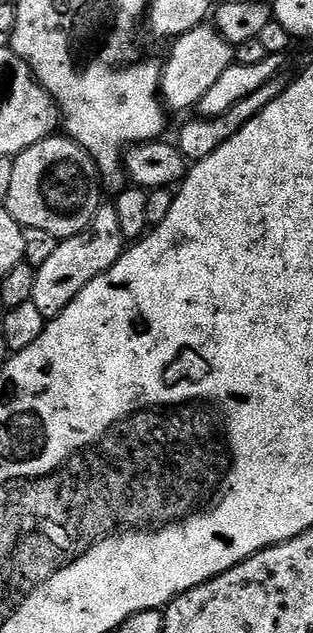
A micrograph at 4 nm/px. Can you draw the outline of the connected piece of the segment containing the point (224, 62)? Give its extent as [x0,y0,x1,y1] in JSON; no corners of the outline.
[162,25,235,112]

